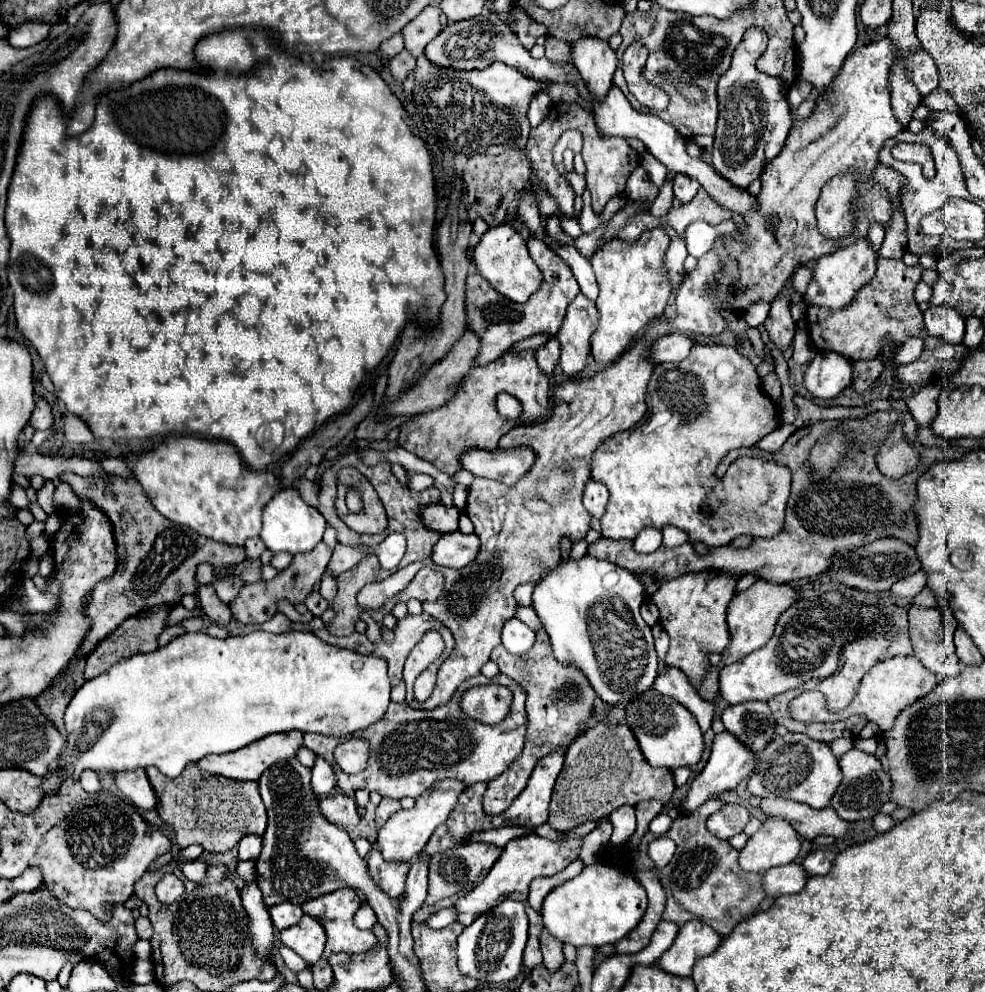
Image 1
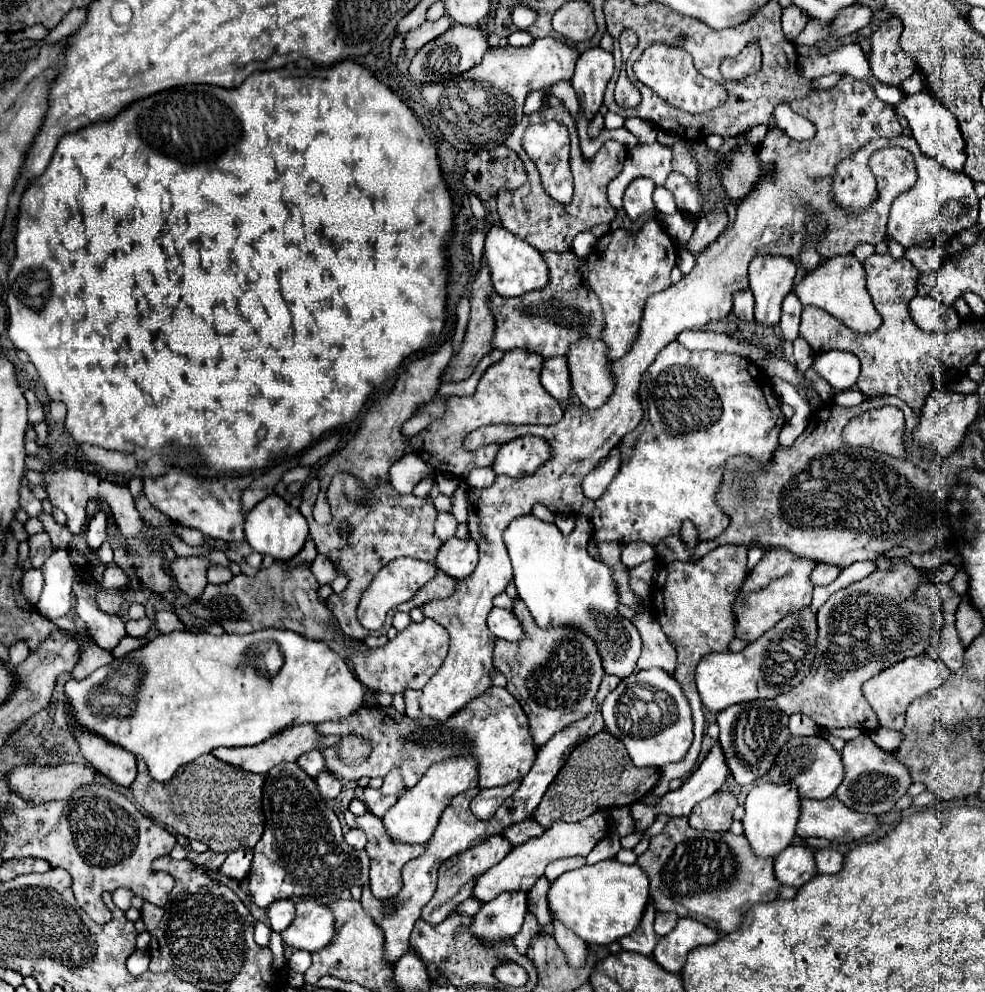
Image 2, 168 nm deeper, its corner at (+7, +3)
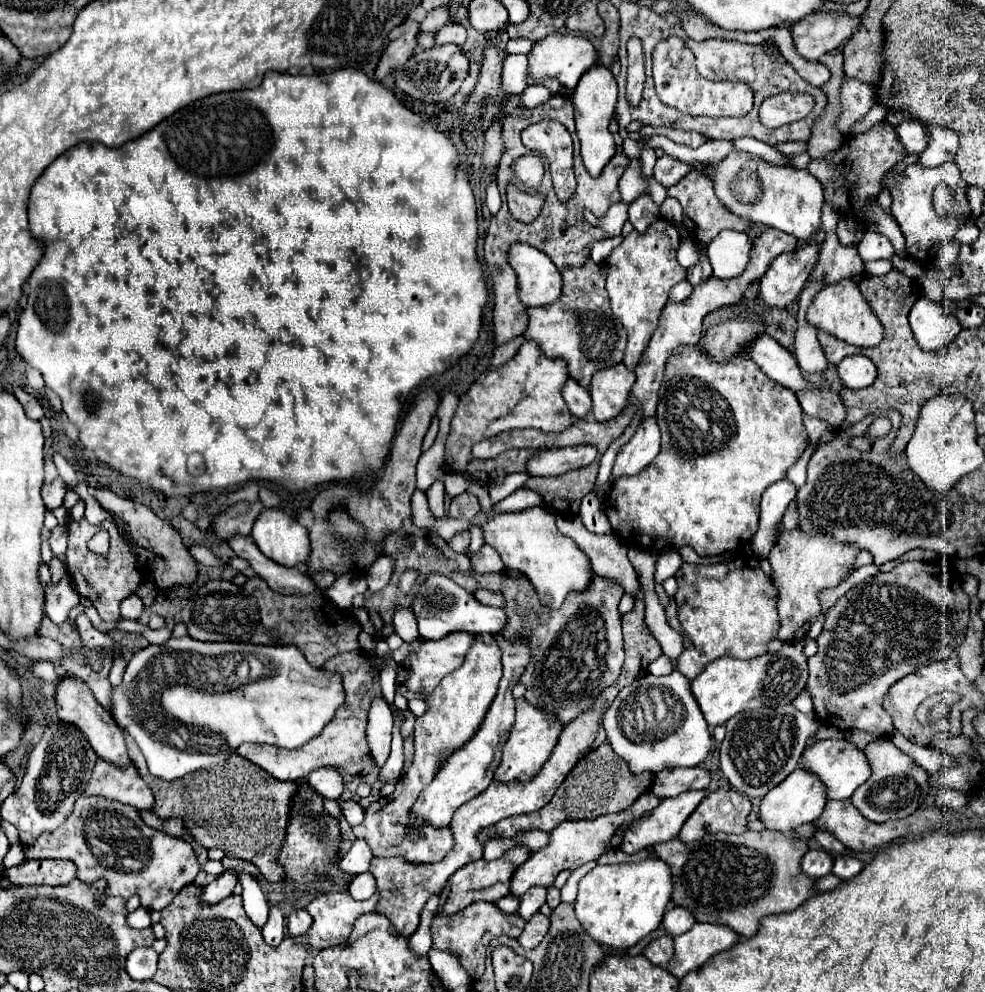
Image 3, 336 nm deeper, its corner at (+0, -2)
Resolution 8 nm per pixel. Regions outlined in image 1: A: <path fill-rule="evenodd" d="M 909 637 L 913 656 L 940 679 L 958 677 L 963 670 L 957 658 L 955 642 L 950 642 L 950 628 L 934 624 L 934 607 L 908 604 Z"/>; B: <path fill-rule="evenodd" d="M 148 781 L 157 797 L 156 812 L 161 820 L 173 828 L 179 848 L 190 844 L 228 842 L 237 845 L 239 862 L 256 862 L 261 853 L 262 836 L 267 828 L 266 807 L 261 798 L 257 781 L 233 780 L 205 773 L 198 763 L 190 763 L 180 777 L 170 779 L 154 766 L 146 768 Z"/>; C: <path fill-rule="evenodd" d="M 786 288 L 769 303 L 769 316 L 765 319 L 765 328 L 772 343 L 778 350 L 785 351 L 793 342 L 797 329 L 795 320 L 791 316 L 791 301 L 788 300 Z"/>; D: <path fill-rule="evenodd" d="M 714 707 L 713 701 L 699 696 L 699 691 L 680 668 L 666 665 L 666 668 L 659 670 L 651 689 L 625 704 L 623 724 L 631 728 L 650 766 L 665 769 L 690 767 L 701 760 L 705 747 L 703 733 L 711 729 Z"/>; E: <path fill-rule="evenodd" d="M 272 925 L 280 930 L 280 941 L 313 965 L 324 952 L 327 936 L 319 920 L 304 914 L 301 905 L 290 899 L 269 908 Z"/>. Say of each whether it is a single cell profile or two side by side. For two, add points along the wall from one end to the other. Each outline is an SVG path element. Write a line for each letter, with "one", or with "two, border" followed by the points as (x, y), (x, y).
A: one
B: two, border (261, 836), (248, 833), (237, 845)
C: one
D: two, border (653, 686), (659, 693), (663, 693), (682, 704), (695, 718), (703, 732)
E: two, border (304, 914), (295, 924), (280, 931)

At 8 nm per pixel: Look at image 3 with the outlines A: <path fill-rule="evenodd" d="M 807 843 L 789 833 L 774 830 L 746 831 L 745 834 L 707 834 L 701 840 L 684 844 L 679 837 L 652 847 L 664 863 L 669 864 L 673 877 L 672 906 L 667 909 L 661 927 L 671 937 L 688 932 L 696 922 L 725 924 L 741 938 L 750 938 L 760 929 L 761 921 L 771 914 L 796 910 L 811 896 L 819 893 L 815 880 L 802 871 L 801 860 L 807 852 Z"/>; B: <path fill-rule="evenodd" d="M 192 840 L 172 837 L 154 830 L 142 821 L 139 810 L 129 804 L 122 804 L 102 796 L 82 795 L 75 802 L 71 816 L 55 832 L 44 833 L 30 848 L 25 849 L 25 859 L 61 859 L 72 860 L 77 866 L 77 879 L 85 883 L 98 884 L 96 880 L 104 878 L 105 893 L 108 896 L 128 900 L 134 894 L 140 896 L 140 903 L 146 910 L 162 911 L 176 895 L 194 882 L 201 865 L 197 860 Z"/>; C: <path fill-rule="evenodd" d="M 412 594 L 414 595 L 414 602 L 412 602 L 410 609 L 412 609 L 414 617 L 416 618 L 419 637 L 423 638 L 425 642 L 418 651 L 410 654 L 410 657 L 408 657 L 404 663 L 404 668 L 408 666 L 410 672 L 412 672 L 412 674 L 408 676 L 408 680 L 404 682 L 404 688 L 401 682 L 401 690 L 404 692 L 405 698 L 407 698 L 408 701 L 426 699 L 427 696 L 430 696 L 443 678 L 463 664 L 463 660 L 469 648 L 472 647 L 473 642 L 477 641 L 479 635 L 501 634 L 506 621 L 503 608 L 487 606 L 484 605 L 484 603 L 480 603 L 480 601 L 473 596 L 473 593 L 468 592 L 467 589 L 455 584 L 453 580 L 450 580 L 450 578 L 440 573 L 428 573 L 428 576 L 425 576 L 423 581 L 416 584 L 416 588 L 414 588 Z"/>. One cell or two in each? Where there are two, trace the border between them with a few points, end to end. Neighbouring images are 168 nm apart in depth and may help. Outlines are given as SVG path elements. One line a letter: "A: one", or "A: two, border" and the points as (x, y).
A: two, border (672, 905), (682, 905), (697, 921)
B: one
C: two, border (477, 636), (470, 631), (460, 630), (453, 631), (437, 640), (424, 640)

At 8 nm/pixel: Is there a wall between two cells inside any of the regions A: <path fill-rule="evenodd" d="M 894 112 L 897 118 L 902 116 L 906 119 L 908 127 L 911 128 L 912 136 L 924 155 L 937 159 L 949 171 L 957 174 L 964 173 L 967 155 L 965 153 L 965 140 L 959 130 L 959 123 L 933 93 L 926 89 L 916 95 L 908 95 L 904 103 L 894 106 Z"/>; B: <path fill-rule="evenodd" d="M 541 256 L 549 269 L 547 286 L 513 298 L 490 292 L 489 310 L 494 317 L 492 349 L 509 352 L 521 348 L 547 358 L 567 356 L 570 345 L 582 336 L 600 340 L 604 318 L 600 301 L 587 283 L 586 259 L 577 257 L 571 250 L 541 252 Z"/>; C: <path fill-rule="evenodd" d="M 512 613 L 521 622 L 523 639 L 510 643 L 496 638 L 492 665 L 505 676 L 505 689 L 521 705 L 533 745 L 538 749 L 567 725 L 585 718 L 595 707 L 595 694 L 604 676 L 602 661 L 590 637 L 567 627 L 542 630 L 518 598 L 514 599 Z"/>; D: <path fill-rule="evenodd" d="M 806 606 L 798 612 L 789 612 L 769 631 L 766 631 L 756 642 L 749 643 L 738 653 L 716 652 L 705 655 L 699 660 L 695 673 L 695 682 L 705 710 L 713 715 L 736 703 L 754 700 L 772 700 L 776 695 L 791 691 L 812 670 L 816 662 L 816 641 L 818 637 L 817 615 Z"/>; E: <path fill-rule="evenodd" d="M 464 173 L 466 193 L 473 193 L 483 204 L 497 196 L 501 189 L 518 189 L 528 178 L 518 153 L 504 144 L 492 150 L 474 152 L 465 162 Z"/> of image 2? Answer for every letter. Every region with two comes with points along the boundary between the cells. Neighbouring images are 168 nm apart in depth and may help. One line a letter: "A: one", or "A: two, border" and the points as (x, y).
A: one
B: one
C: one
D: one
E: one

